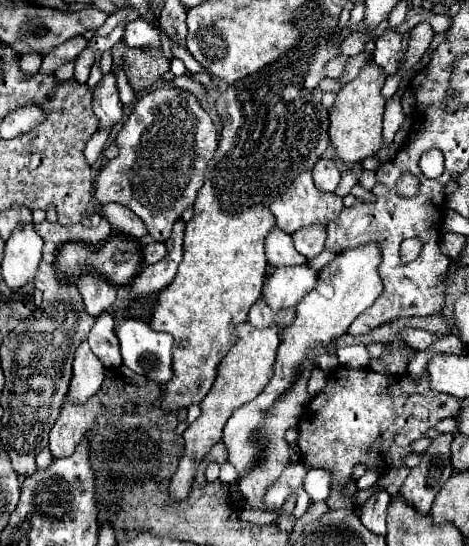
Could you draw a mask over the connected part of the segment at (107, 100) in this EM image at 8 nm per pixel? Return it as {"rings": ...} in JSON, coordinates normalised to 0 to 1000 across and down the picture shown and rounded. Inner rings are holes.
{"rings":[[[228,134],[198,163],[198,203],[211,218],[211,233],[245,229],[262,211],[262,189],[254,185],[254,167],[245,137]]]}

